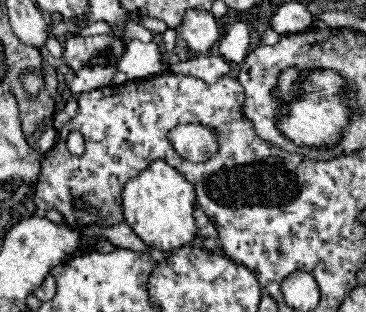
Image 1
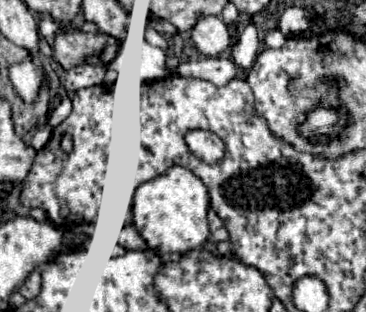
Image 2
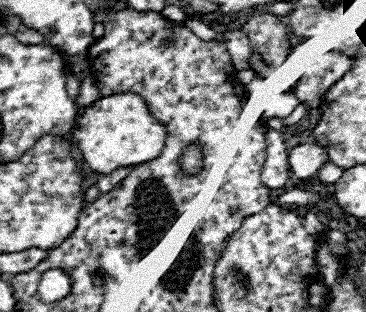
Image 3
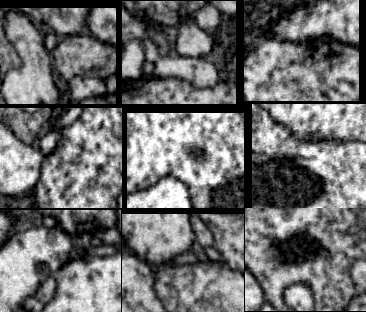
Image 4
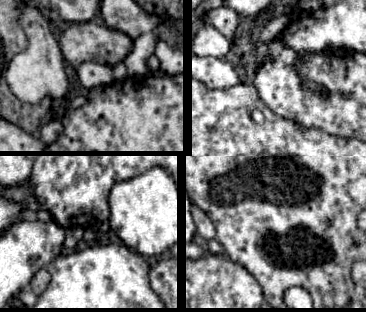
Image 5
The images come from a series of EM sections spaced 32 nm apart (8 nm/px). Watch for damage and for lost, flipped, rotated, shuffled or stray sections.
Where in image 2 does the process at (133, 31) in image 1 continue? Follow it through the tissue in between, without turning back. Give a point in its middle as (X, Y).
(152, 36)

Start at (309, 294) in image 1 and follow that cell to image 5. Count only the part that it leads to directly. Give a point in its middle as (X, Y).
(297, 297)

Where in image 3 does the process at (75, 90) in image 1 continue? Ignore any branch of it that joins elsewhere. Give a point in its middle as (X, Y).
(236, 41)

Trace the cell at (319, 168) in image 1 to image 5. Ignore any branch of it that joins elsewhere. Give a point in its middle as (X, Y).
(286, 200)

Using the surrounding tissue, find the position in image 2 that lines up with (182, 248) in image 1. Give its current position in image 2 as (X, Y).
(192, 250)

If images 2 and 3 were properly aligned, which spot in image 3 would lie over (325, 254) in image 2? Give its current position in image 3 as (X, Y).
(98, 293)

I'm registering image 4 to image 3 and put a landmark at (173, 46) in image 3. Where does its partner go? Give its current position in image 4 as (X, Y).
(79, 148)

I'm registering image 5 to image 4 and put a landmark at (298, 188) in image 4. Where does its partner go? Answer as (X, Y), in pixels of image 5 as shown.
(293, 185)

